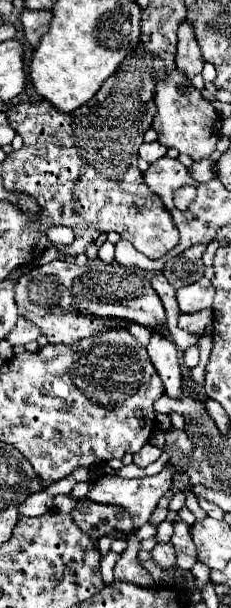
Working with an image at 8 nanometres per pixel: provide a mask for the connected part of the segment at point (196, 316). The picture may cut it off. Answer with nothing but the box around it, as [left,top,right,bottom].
[179,309,211,335]

